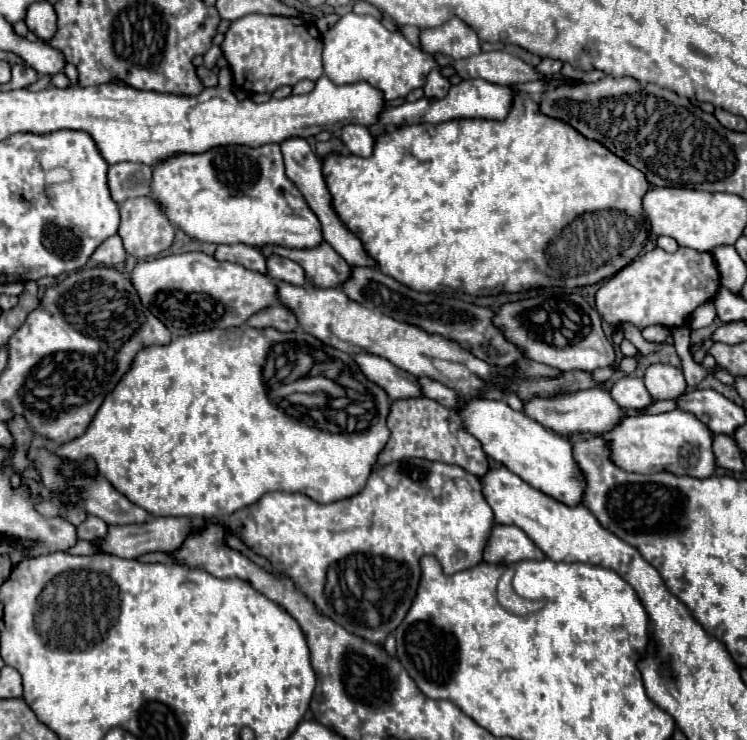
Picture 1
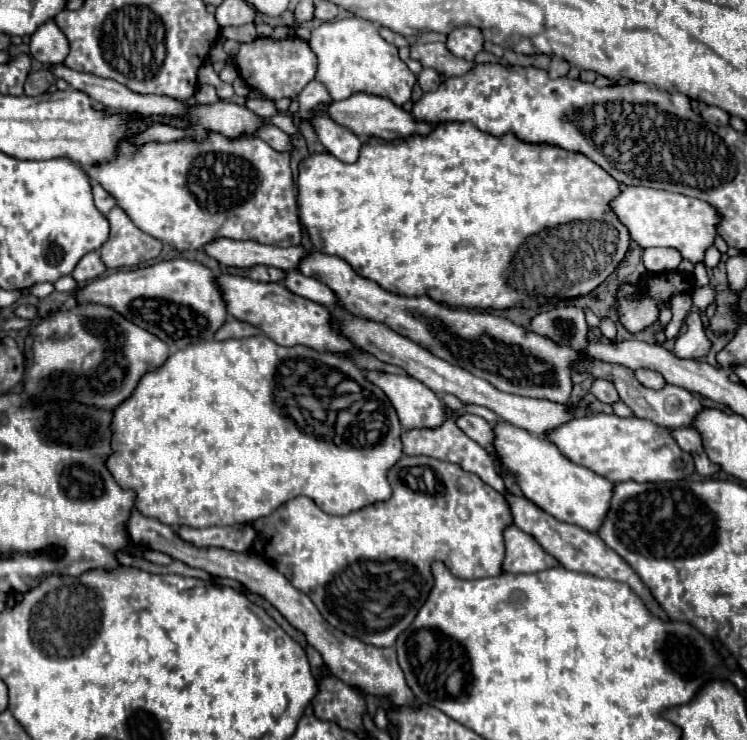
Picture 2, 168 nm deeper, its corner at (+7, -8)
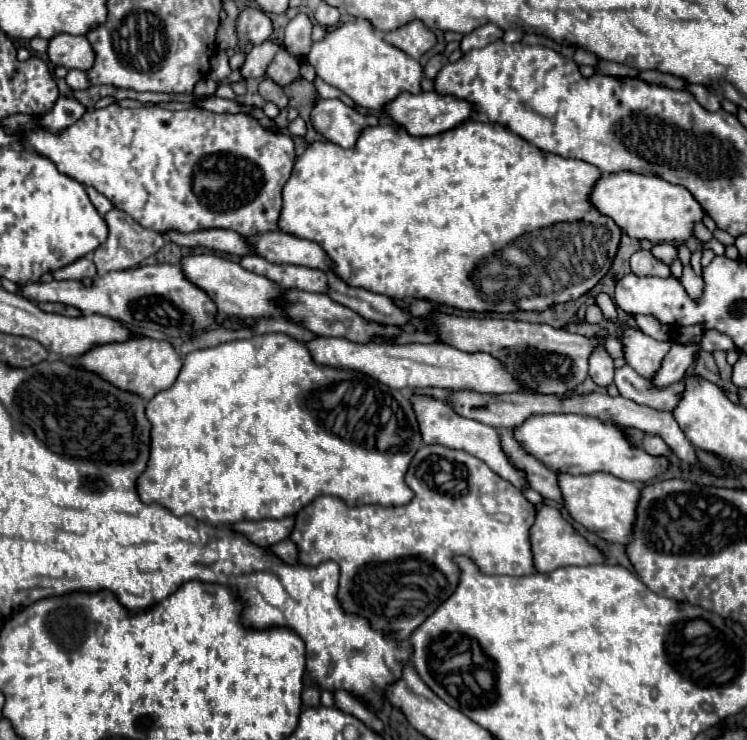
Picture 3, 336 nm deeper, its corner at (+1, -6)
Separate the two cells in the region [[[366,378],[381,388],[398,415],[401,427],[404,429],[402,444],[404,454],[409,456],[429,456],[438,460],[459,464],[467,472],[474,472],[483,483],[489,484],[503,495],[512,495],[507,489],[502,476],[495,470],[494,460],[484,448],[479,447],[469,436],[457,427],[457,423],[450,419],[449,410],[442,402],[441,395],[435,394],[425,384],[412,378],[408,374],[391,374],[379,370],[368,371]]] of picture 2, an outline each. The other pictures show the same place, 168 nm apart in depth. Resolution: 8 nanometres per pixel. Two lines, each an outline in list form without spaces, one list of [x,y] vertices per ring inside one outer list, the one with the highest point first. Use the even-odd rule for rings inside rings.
[[[373,370],[367,372],[366,378],[378,388],[381,388],[381,391],[389,398],[404,431],[439,428],[439,425],[443,425],[450,418],[449,410],[443,404],[441,395],[435,394],[425,384],[408,374],[388,374],[387,372]]]
[[[447,419],[443,425],[439,425],[439,428],[435,429],[420,428],[404,431],[401,439],[404,454],[409,456],[429,456],[438,460],[459,464],[463,470],[474,472],[475,475],[479,476],[480,480],[483,480],[483,483],[492,486],[496,492],[506,496],[512,495],[511,490],[507,489],[505,482],[503,482],[502,476],[497,474],[493,458],[489,456],[489,453],[484,448],[479,447],[479,444],[476,444],[469,436],[466,436],[457,427],[457,423],[453,419]]]

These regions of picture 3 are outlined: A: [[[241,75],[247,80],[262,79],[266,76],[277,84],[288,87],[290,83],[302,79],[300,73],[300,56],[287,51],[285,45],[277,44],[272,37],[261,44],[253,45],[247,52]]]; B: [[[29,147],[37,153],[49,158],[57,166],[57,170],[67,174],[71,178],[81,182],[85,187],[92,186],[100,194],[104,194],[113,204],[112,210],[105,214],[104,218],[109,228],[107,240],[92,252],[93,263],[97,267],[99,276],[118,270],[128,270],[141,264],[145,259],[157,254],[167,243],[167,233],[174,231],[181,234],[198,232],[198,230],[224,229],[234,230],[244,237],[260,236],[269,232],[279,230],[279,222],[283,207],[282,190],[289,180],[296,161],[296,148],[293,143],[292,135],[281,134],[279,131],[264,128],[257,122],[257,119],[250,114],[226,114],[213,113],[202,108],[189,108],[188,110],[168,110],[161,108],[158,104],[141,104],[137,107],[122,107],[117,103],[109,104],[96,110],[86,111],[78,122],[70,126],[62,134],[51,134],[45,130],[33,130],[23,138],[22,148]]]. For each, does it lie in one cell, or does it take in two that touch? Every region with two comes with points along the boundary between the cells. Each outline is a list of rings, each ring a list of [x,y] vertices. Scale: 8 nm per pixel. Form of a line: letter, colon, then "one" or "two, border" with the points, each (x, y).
A: two, border (282, 46), (274, 54), (266, 67), (265, 75)
B: two, border (114, 207), (122, 209), (143, 226), (165, 234)

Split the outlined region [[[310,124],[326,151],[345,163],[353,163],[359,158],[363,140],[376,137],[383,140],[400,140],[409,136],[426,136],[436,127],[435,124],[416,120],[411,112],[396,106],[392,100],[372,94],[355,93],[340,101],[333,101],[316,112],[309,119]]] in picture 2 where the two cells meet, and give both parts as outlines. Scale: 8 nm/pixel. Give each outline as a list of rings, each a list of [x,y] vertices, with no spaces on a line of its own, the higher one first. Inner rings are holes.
[[[355,93],[353,96],[340,101],[333,101],[321,110],[327,113],[335,122],[345,126],[357,134],[362,140],[376,137],[383,140],[400,140],[409,136],[426,136],[436,127],[435,124],[416,120],[411,112],[396,106],[392,100],[372,94]]]
[[[316,112],[309,121],[319,142],[332,156],[345,163],[357,161],[363,143],[357,134],[335,122],[327,113]]]

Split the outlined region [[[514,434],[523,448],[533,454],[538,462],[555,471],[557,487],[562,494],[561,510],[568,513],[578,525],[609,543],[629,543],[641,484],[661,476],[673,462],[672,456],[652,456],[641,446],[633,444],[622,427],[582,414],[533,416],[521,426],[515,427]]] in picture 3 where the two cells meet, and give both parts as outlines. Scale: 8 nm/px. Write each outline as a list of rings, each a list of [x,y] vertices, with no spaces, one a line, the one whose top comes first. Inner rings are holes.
[[[582,414],[533,416],[514,428],[515,438],[525,450],[554,471],[581,475],[606,472],[616,478],[642,484],[661,476],[672,464],[672,456],[652,456],[633,444],[622,427]]]
[[[555,471],[555,474],[557,487],[562,494],[560,508],[563,512],[568,513],[578,525],[609,543],[629,543],[641,484],[626,482],[606,472],[574,475]]]

